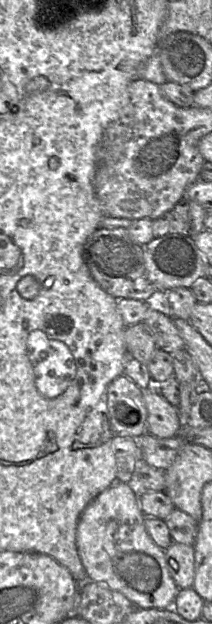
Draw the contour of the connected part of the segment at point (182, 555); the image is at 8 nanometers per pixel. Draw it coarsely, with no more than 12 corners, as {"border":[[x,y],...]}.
{"border":[[172,542],[168,571],[179,589],[195,580],[193,545]]}

